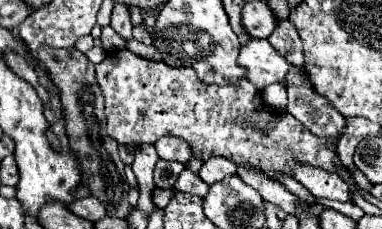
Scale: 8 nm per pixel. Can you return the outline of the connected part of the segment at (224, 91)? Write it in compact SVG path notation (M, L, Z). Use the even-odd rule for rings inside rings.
M118 50L118 52L110 52L100 64L96 64L96 82L102 90L102 96L104 96L104 114L106 114L106 132L110 138L114 138L118 144L134 144L134 146L140 146L140 144L154 144L158 138L170 134L170 136L176 136L176 138L182 138L184 142L188 142L188 146L192 148L192 154L200 160L208 160L212 156L222 156L238 166L252 166L254 170L262 172L264 176L272 178L272 180L280 180L282 176L292 176L292 168L288 164L290 158L294 158L296 162L300 164L308 164L308 166L316 166L316 168L322 168L322 170L328 170L328 172L336 172L338 168L344 168L344 164L340 162L338 158L338 152L336 152L336 140L334 138L318 138L310 132L306 132L306 128L302 128L302 124L298 124L298 120L294 120L288 112L280 112L280 110L270 110L264 100L262 100L262 94L258 88L254 88L254 84L250 84L248 80L240 80L240 84L206 84L202 82L196 72L192 68L170 68L162 62L154 62L154 60L146 60L146 58L140 58L136 54L132 54L130 50Z

